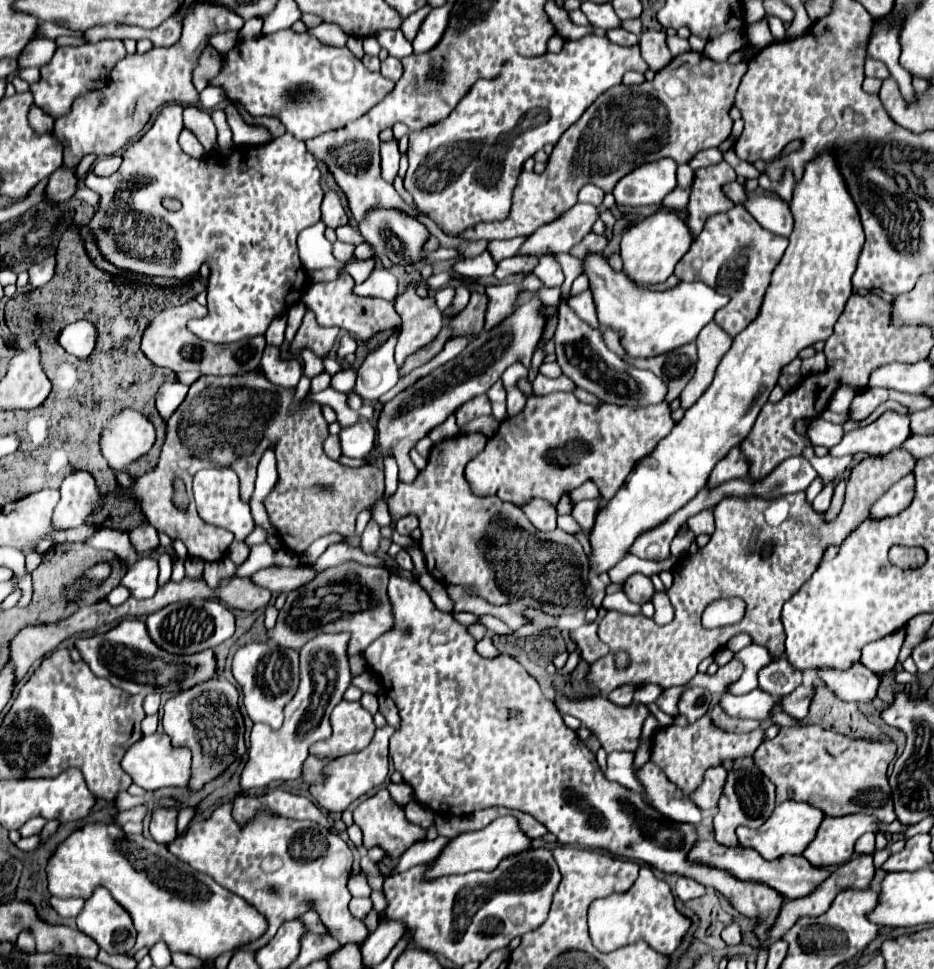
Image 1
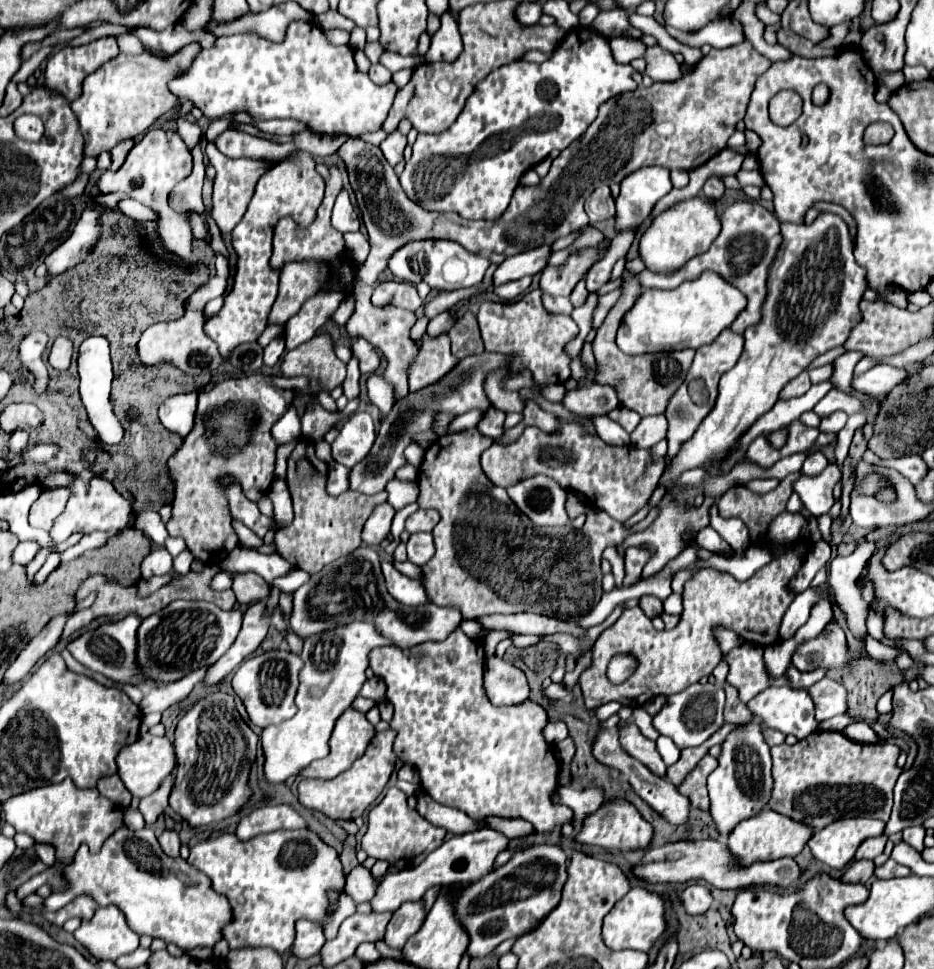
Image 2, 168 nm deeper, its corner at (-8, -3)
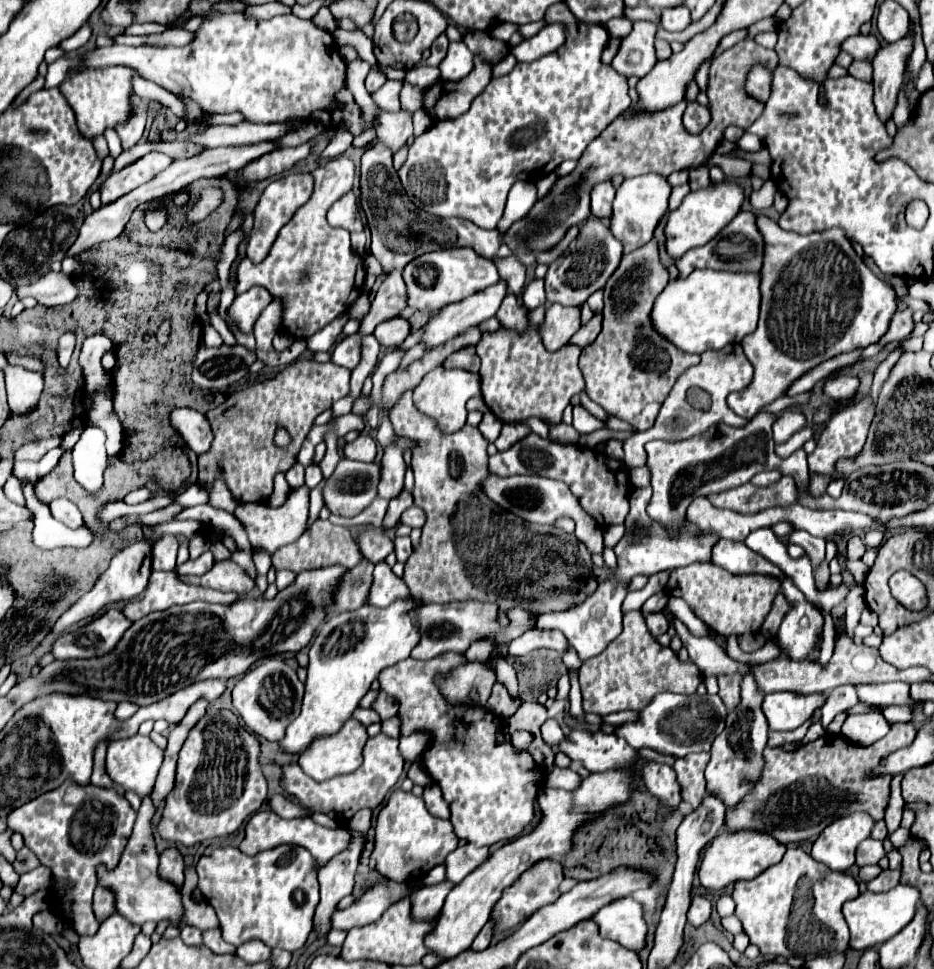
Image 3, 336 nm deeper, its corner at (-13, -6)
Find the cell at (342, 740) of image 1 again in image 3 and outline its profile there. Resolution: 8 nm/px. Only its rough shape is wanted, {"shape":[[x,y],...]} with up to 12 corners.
{"shape":[[360,721],[318,737],[298,759],[314,781],[362,765],[368,731]]}

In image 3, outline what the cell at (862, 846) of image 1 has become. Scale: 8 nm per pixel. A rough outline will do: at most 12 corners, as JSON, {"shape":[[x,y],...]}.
{"shape":[[864,839],[856,865],[876,865],[886,855],[882,841]]}

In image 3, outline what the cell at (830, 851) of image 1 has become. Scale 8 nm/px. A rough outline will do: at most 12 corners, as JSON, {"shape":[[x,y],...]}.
{"shape":[[854,813],[828,825],[812,857],[832,871],[854,865],[876,821]]}

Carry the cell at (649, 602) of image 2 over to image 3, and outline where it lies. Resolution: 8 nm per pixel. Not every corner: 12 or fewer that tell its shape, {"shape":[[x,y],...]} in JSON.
{"shape":[[648,613],[646,625],[654,637],[668,631],[662,613]]}

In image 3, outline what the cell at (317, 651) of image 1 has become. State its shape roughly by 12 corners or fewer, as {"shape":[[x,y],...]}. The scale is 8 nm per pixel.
{"shape":[[364,605],[320,625],[302,711],[278,743],[338,733],[378,673],[410,657],[408,611]]}

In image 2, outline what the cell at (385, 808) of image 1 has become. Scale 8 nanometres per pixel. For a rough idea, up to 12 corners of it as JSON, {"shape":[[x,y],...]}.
{"shape":[[399,788],[367,816],[361,848],[403,870],[441,846],[445,828]]}

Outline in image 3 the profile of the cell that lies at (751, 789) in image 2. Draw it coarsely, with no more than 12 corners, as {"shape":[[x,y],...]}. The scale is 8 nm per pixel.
{"shape":[[752,675],[706,767],[728,809],[762,777],[768,723]]}

